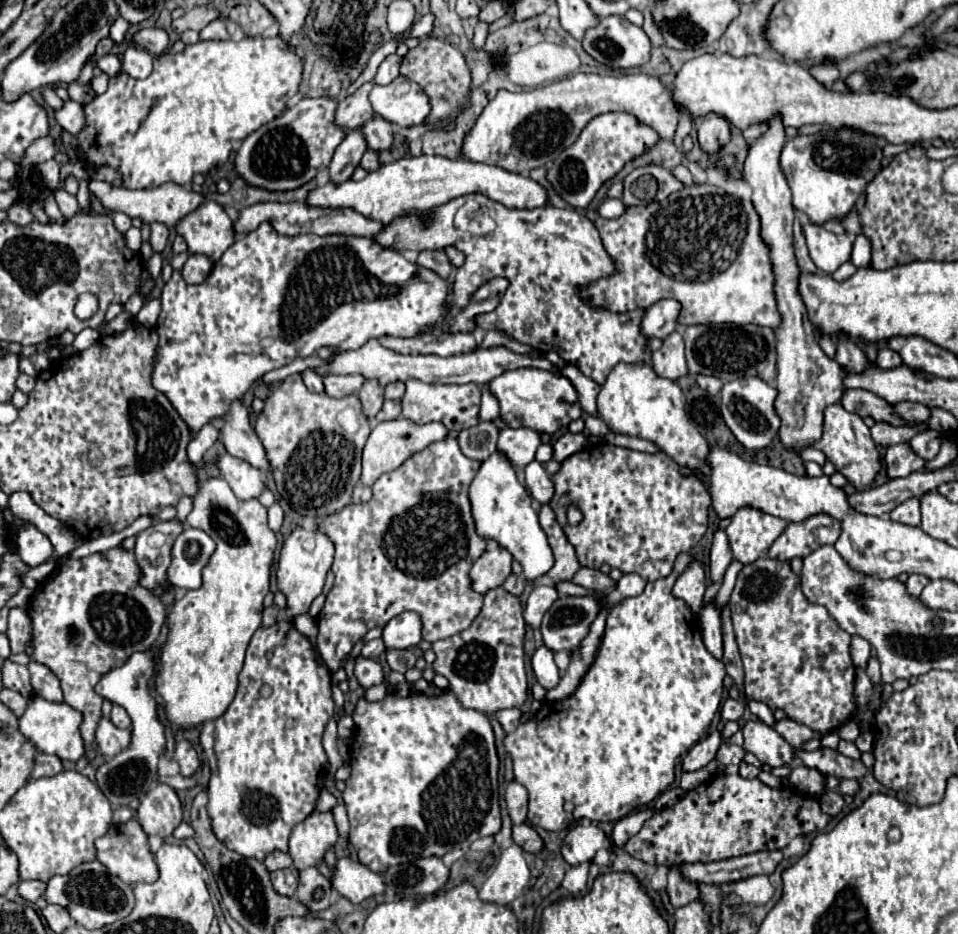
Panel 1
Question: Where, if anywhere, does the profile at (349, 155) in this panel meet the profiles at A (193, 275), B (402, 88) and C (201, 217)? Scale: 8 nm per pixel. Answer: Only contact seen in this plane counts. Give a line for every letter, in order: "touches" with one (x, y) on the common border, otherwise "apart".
A: apart
B: apart
C: apart

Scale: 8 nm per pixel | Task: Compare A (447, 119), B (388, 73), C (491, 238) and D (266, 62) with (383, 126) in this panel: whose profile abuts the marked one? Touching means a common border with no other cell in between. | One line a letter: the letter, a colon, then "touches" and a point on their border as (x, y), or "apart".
A: apart
B: apart
C: apart
D: apart

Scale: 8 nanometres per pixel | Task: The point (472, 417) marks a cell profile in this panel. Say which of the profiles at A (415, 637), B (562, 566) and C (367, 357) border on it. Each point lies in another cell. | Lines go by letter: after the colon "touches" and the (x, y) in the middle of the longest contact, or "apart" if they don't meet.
A: apart
B: apart
C: touches (443, 383)

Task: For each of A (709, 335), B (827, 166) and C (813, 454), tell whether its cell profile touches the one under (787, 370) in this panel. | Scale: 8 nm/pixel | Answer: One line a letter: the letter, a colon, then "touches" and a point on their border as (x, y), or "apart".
A: touches (776, 357)
B: touches (785, 175)
C: touches (804, 446)

